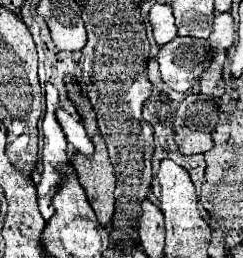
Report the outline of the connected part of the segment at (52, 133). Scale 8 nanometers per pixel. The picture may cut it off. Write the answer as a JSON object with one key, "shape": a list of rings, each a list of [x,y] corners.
{"shape":[[[47,82],[47,90],[45,90],[45,100],[47,100],[45,118],[43,118],[45,146],[41,150],[43,174],[41,174],[41,182],[37,184],[37,202],[39,202],[41,216],[45,220],[49,220],[51,214],[53,214],[51,198],[53,198],[53,194],[57,190],[59,172],[65,170],[65,164],[67,164],[69,156],[67,156],[65,136],[61,132],[63,128],[59,126],[59,120],[55,118],[55,110],[59,108],[59,90],[49,82]]]}

